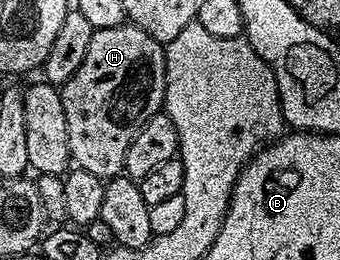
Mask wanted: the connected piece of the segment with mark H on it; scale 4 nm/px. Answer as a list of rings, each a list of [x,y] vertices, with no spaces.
[[[133,24],[95,30],[92,44],[88,44],[88,56],[84,56],[84,64],[80,64],[66,85],[61,87],[73,165],[103,180],[119,177],[126,168],[124,156],[128,156],[128,144],[132,144],[138,129],[163,109],[165,91],[166,51],[163,43],[157,42],[148,36],[148,32]]]

